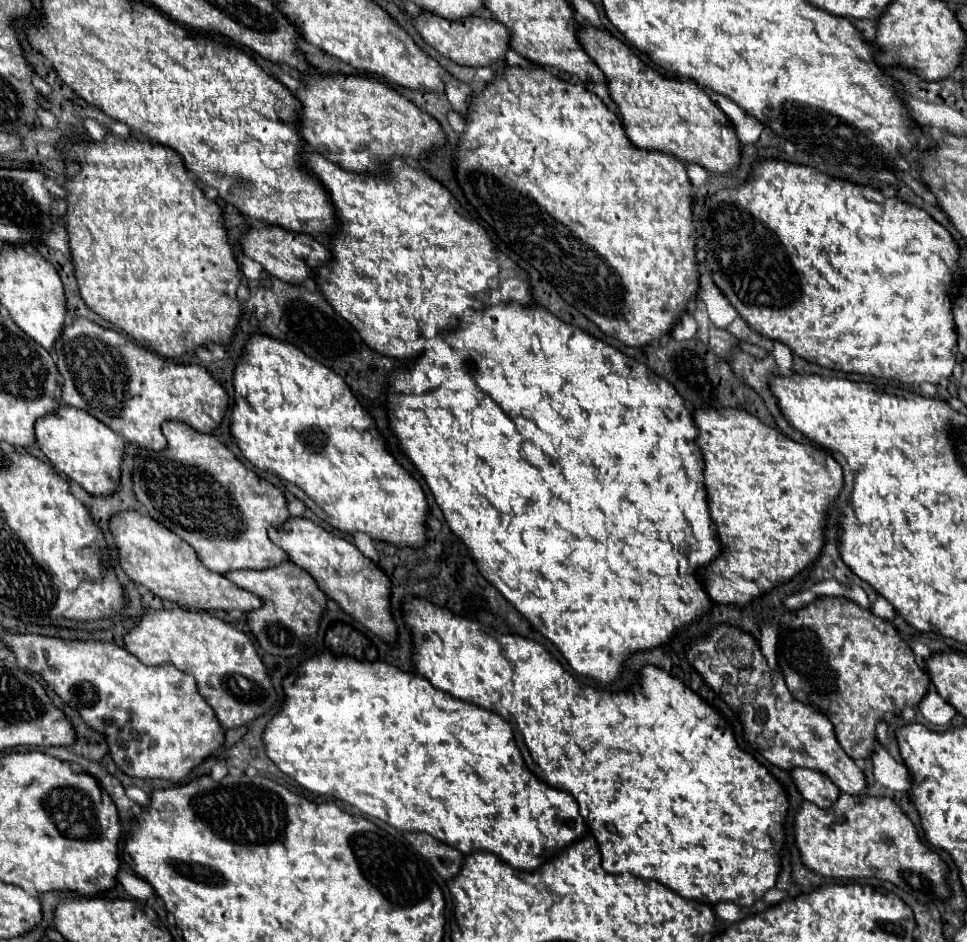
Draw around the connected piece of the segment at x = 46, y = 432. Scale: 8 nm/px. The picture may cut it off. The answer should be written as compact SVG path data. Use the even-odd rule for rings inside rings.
M63 406L55 414L37 420L35 436L39 448L51 460L51 464L69 480L77 482L91 496L111 496L119 490L121 464L125 458L125 440L111 428L101 424L95 416L89 416L89 412Z

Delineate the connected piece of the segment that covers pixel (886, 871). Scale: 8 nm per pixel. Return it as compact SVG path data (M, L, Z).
M841 794L839 800L831 808L817 808L811 802L803 802L797 816L795 816L795 840L801 850L803 864L827 878L877 878L887 880L911 894L921 904L943 904L951 896L951 888L947 884L949 866L941 856L919 840L917 828L911 818L897 806L891 798L875 798L875 796L849 796Z

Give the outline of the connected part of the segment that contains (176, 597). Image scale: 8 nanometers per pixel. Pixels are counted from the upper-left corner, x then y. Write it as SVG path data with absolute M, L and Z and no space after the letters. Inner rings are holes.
M139 510L117 514L111 520L111 532L117 542L121 568L129 574L131 580L143 584L163 600L175 602L183 608L195 608L205 612L241 610L247 614L263 606L263 600L259 596L235 586L225 576L205 568L205 564L197 560L197 552L193 552L193 548L189 548L185 540L181 540L177 534L169 532L163 524Z

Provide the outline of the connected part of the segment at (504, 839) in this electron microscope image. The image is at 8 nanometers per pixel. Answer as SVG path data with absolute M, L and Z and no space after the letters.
M323 652L321 656L307 660L303 666L299 666L295 672L291 672L283 680L283 690L287 696L285 706L267 724L265 734L263 734L267 756L277 764L277 768L283 774L295 778L301 786L305 786L307 790L311 790L315 794L333 796L337 800L343 800L343 802L359 808L365 816L379 818L397 830L431 834L433 838L441 840L443 844L457 848L465 856L469 856L473 852L491 852L497 858L501 858L503 862L507 862L509 866L523 870L523 872L535 872L537 868L541 868L541 864L545 860L557 856L557 852L561 852L561 848L567 848L569 844L573 844L573 840L579 840L581 836L589 834L589 828L585 828L585 820L581 820L581 814L579 814L579 808L577 808L577 802L573 800L573 796L545 784L535 774L531 774L531 770L525 766L521 752L515 744L513 730L501 716L489 712L485 708L479 708L475 704L457 700L457 698L449 696L447 692L433 688L431 682L423 676L401 672L395 666L389 666L385 662L379 662L379 660L377 662L359 662L351 656L337 658L331 652Z

